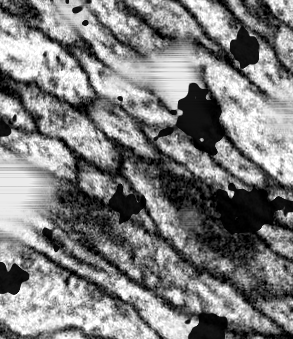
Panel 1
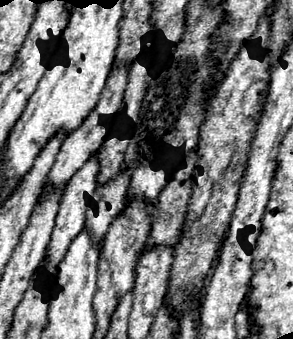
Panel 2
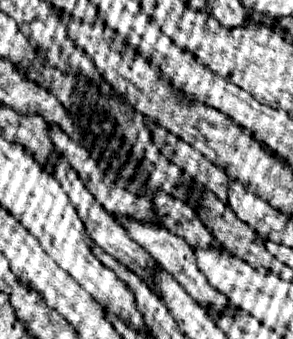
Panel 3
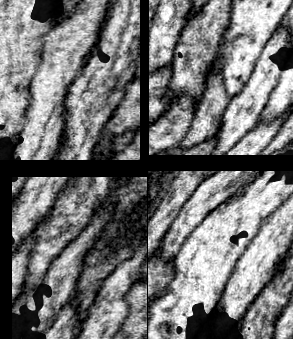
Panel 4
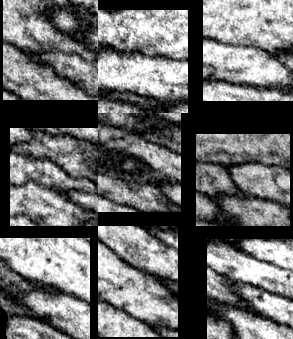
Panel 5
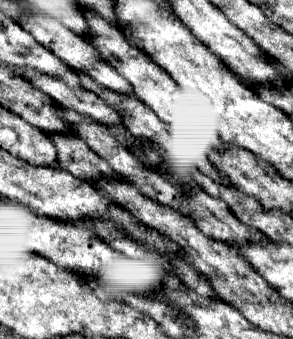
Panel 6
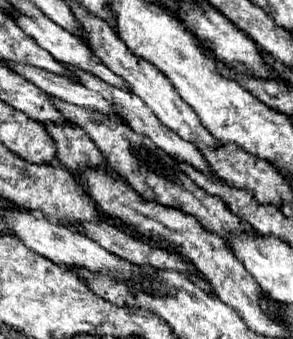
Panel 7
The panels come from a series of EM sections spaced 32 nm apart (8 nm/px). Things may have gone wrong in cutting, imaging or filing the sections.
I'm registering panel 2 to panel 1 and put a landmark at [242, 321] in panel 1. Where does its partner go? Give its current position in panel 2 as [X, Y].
[267, 40]

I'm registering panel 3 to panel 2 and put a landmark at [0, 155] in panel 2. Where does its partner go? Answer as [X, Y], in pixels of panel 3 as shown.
[93, 296]

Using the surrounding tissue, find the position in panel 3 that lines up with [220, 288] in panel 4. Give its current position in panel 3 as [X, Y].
[23, 219]

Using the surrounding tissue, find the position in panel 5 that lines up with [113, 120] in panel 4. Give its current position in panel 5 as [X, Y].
[166, 123]

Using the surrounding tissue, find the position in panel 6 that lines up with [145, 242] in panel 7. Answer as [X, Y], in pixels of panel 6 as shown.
[142, 238]

